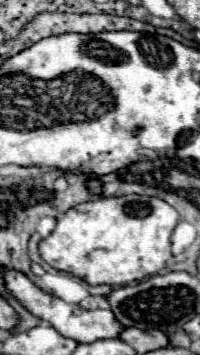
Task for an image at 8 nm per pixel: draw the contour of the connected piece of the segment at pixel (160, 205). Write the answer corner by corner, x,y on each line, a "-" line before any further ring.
111,196
99,198
85,204
79,204
65,214
57,216
57,228
39,242
41,258
55,270
73,274
85,280
91,286
107,284
107,286
127,286
131,282
139,282
147,276
161,272
171,254
171,234
179,222
177,210
169,206
161,198
151,196

